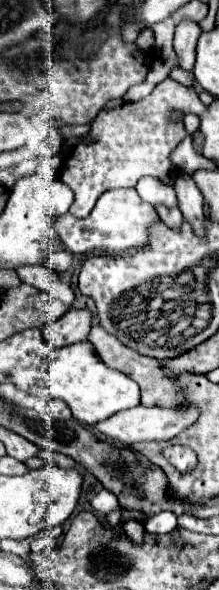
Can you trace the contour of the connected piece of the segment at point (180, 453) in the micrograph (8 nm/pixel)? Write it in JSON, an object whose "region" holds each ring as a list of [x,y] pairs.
{"region":[[[172,445],[172,447],[168,447],[168,449],[164,451],[164,455],[166,455],[166,459],[168,459],[178,471],[182,471],[182,473],[192,471],[192,469],[186,469],[186,447],[182,447],[182,445]]]}

